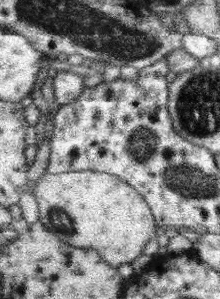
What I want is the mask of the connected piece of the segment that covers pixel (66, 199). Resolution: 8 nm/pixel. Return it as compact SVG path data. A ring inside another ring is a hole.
M70 171L65 173L43 173L35 187L39 220L53 233L75 247L91 248L100 252L101 257L113 268L131 264L144 254L147 243L157 235L156 216L145 196L136 187L116 175L98 171Z

